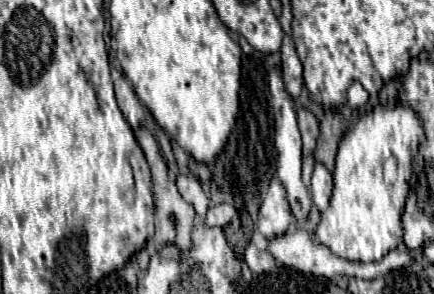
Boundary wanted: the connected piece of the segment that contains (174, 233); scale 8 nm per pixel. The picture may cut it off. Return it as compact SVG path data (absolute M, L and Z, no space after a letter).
M143 127L137 129L135 137L137 137L139 147L141 147L143 153L145 153L145 159L147 159L147 163L149 163L149 167L151 167L151 175L153 175L153 197L155 197L155 233L153 233L153 237L149 239L147 247L141 249L139 253L135 253L135 259L137 259L139 267L145 269L145 267L149 265L151 255L157 251L157 247L161 247L161 243L177 243L183 251L185 251L185 247L189 247L189 235L191 235L191 229L193 229L195 209L193 209L191 203L187 203L187 201L181 197L177 185L171 183L169 173L167 173L167 165L165 165L165 161L161 159L161 153L159 153L159 147L157 147L155 137L153 137L147 129L143 129Z

